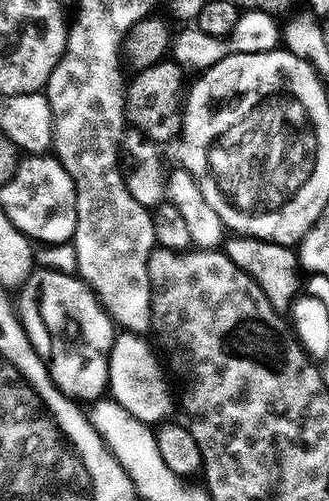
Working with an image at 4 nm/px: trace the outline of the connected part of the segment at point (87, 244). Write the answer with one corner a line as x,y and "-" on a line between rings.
98,135
89,143
90,140
76,151
78,197
85,208
72,240
74,255
78,258
76,271
90,284
110,318
123,332
145,333
150,323
155,322
148,277
148,257
156,246
155,216
128,193
123,172
118,172
119,144
106,135

